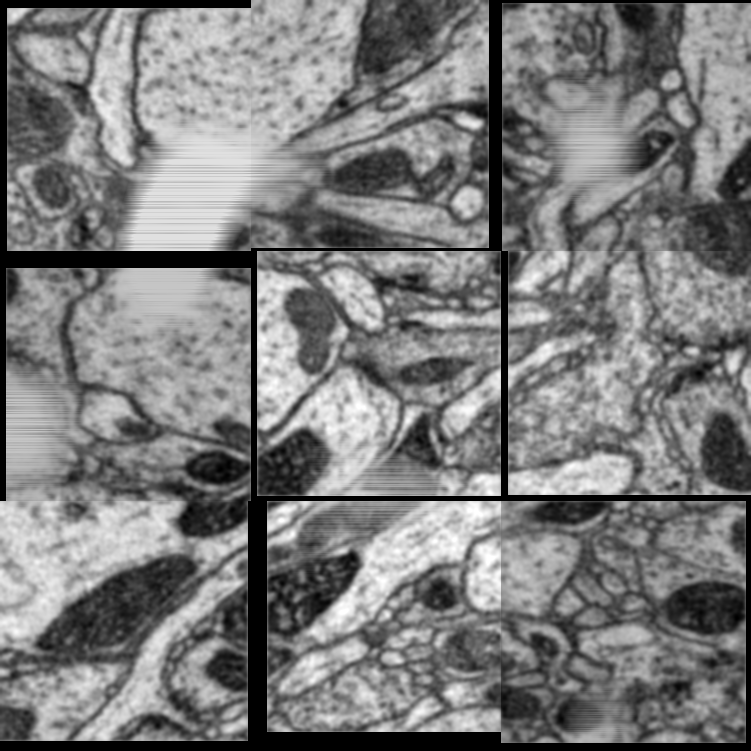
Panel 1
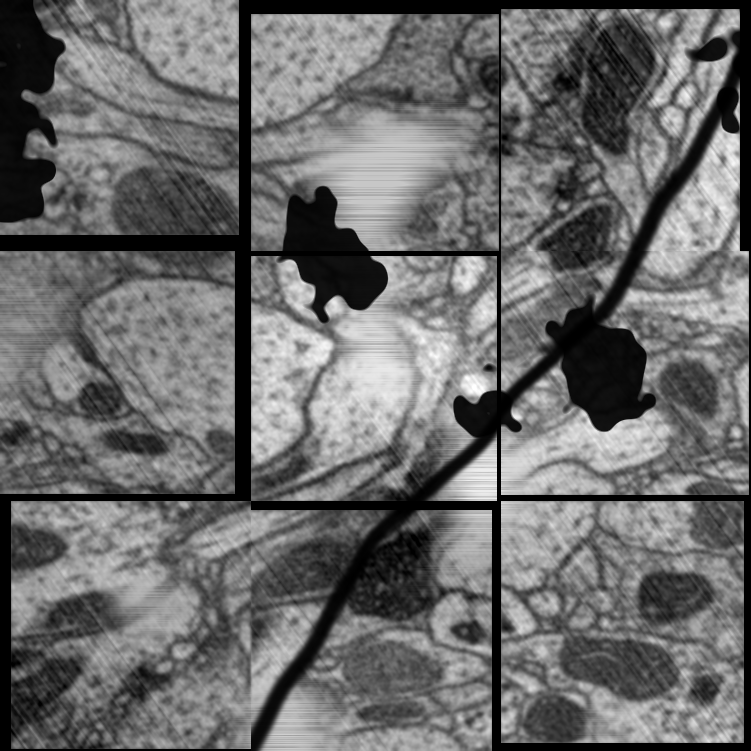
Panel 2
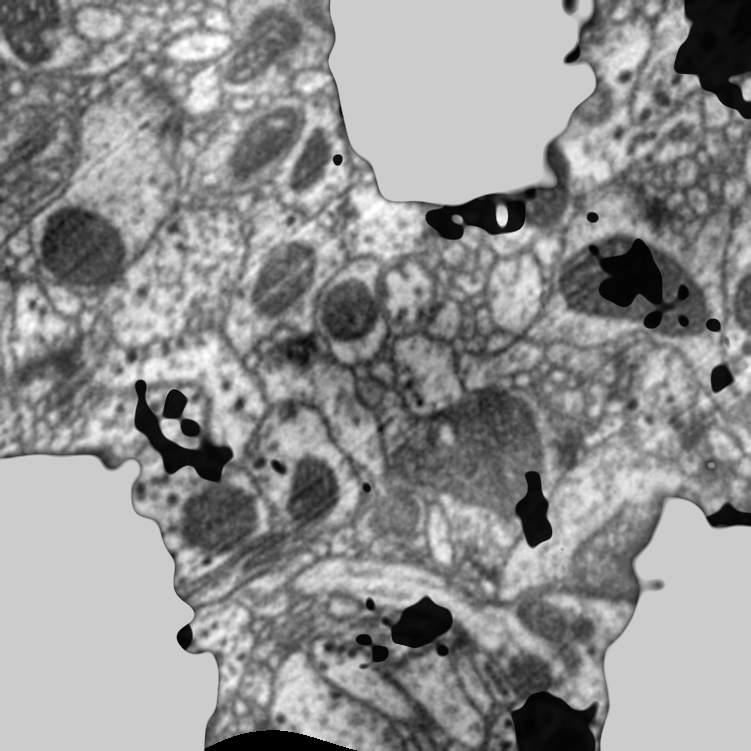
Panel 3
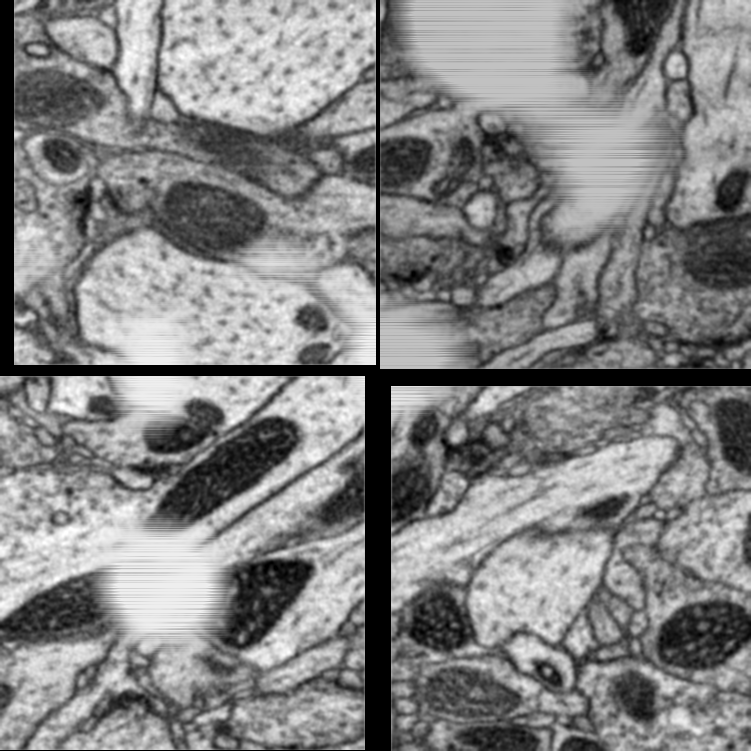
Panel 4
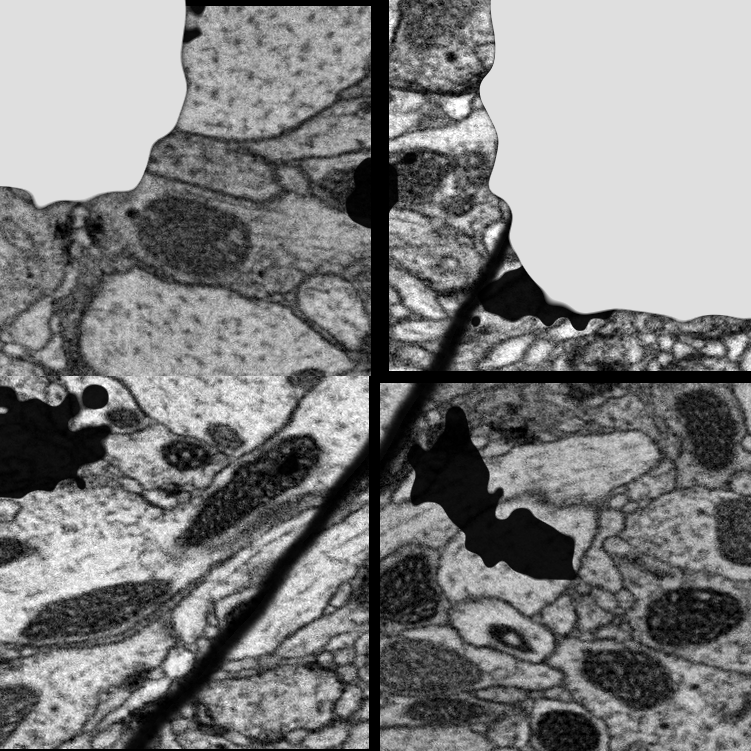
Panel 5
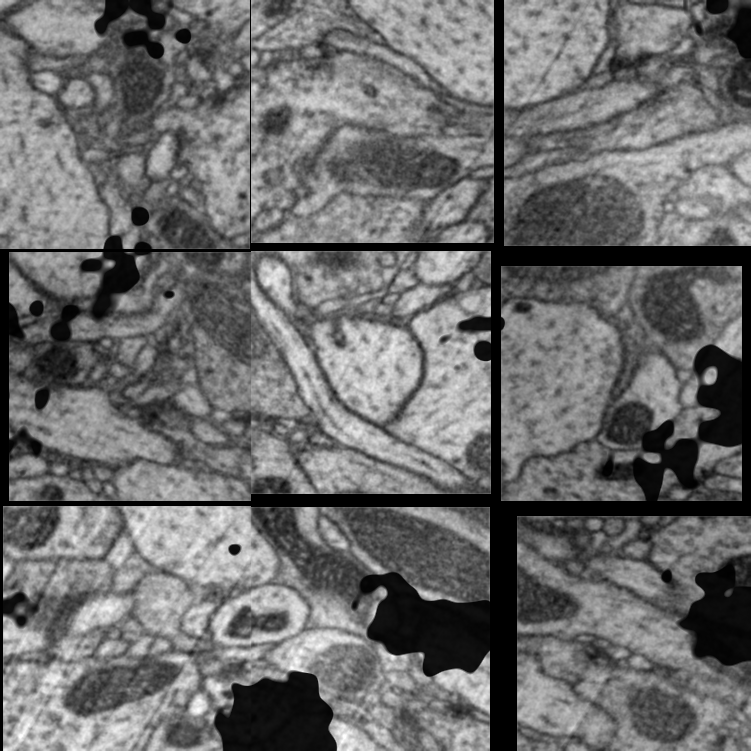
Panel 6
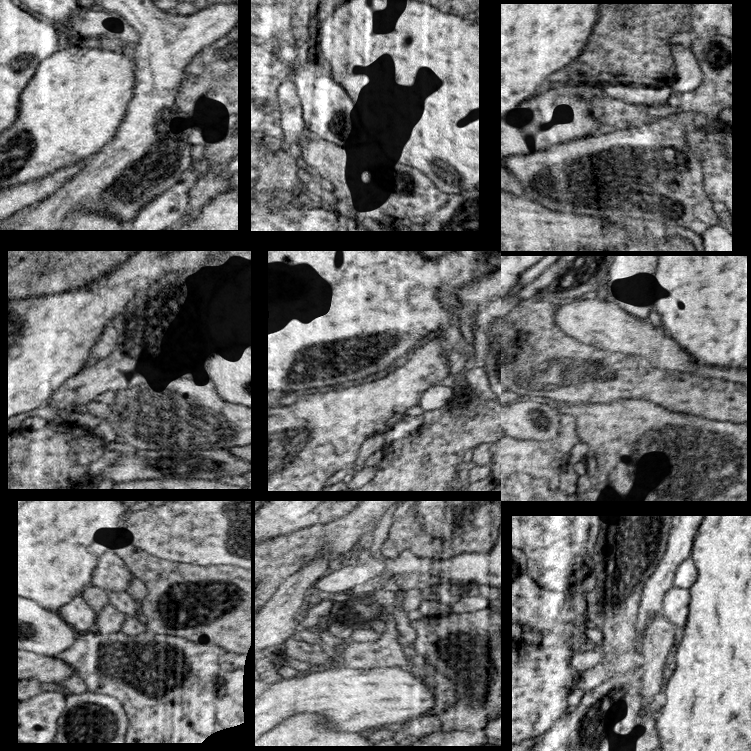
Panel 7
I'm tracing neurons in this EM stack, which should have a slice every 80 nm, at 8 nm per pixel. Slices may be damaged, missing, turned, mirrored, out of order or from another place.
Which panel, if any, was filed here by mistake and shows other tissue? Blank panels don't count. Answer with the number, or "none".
3

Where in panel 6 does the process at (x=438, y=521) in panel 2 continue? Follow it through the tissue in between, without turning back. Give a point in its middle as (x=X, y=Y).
(x=336, y=587)

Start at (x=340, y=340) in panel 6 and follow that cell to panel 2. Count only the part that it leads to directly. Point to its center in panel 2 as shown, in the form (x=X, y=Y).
(x=362, y=403)

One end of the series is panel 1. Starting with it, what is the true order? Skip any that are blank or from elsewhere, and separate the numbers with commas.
1, 4, 5, 7, 2, 6

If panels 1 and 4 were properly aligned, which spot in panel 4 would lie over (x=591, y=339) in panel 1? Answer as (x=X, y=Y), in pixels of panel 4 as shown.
(x=588, y=337)

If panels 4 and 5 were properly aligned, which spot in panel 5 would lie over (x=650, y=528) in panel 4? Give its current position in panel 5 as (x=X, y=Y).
(x=625, y=521)

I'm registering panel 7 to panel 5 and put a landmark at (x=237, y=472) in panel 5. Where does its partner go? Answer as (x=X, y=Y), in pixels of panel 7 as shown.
(x=458, y=206)

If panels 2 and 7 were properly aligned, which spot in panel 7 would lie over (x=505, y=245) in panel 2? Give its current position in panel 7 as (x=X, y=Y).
(x=522, y=744)

